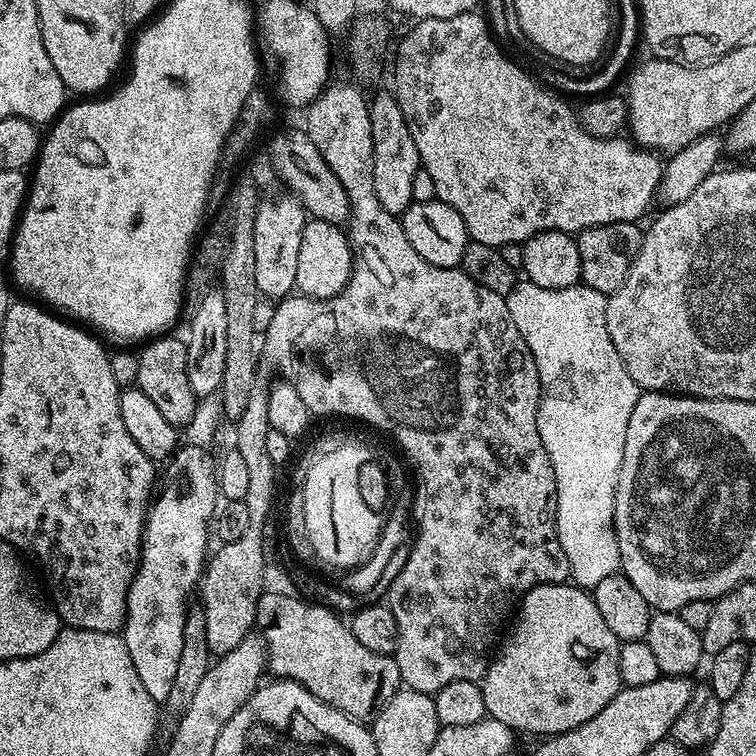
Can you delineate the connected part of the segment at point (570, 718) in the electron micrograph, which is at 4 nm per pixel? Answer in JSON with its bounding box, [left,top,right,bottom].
[482,582,622,738]

